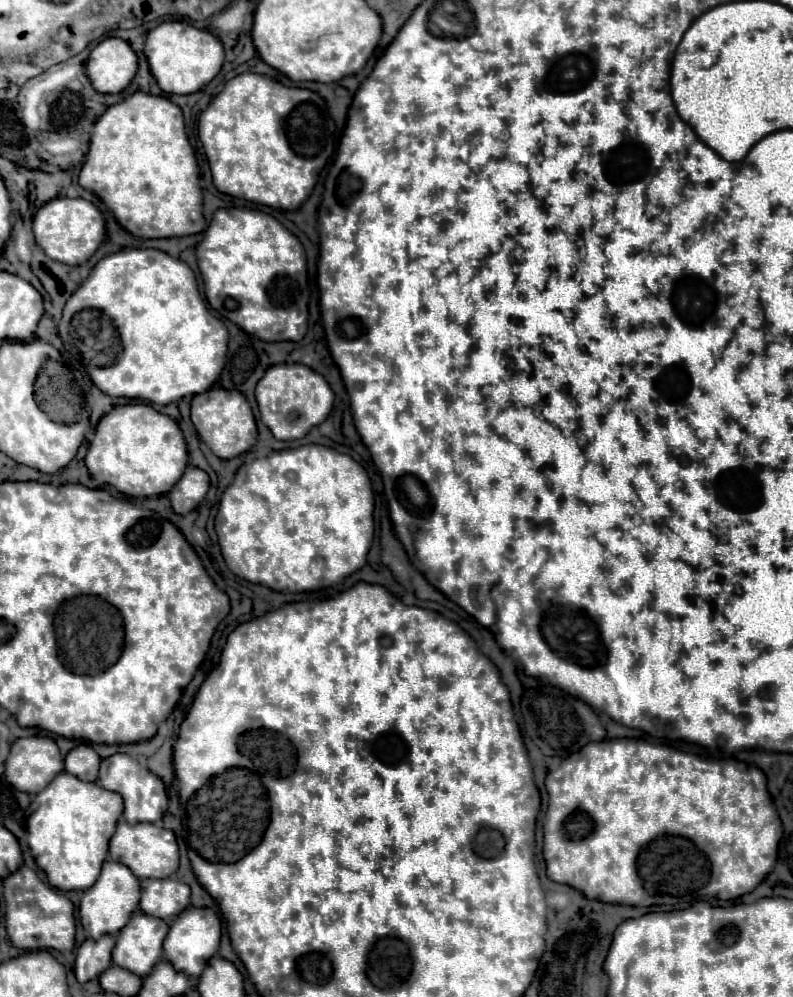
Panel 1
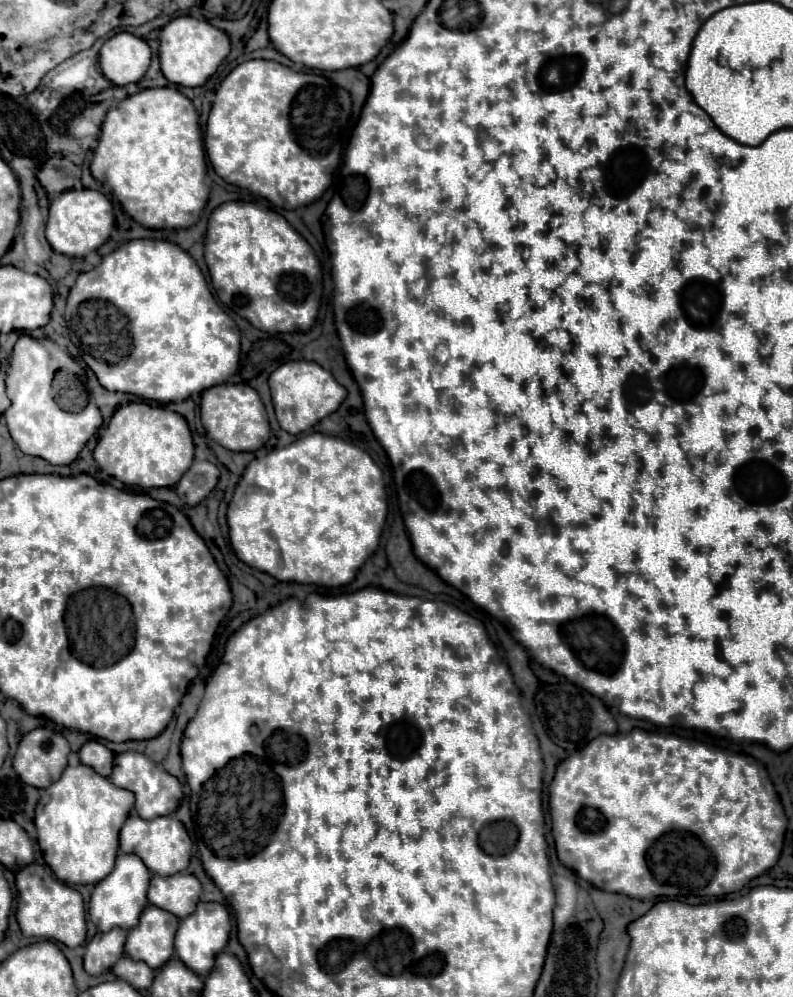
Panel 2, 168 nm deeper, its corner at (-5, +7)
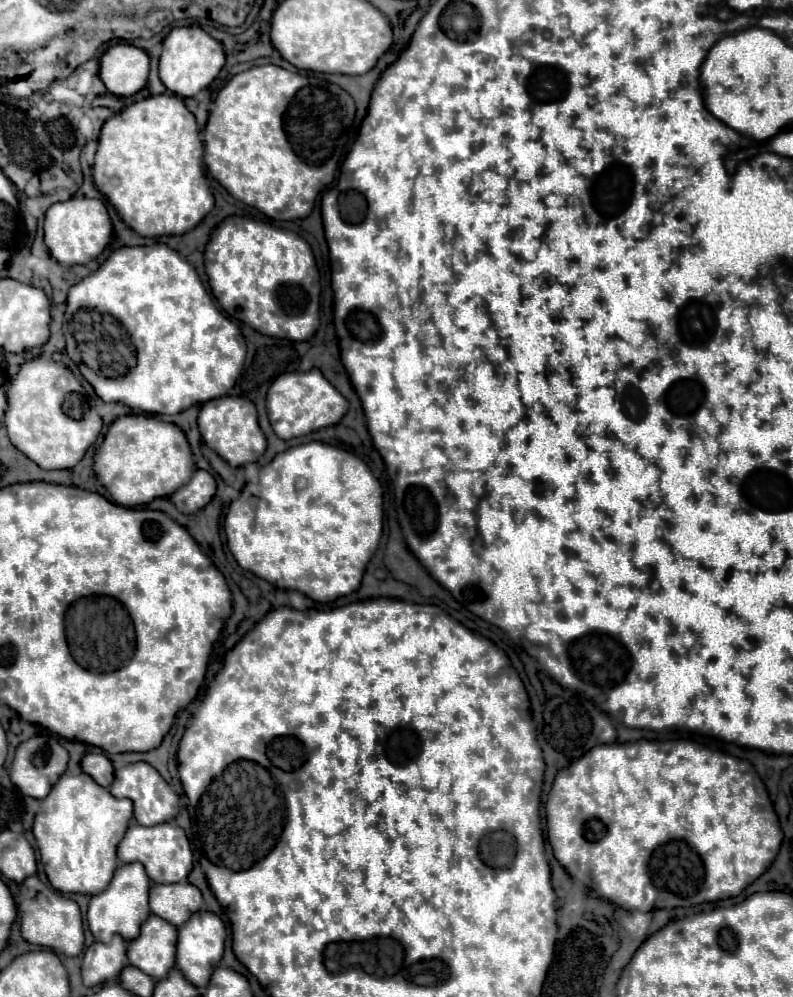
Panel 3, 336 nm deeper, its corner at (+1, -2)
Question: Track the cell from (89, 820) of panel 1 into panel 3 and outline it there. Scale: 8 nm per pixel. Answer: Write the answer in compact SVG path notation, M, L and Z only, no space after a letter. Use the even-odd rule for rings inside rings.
M88 774L78 776L60 776L60 782L50 790L48 798L42 800L40 810L34 820L34 838L40 850L40 860L50 884L60 892L70 894L100 894L112 880L112 874L118 866L116 848L132 820L132 802L128 798L118 800L106 788L96 784Z

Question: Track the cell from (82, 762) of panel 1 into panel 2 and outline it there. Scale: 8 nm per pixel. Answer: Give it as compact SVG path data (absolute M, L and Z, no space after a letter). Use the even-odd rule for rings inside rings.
M88 741L82 745L82 749L78 751L78 757L84 765L92 767L98 775L108 777L112 773L112 759L114 753L110 749L106 749L102 743L98 741Z

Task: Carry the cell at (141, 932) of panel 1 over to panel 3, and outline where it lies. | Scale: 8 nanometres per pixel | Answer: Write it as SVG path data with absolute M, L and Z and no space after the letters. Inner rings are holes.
M150 914L140 936L128 944L128 960L154 980L166 978L176 962L178 930L160 916Z

